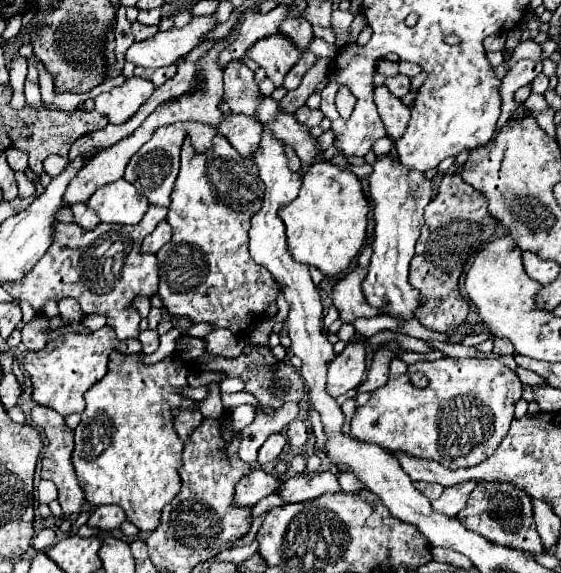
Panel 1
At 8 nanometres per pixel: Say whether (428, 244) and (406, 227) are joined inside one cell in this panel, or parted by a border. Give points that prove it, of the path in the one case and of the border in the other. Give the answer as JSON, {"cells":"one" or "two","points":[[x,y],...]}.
{"cells":"two","points":[[409,279],[409,265],[414,255],[416,242],[420,237],[420,230],[424,225],[424,210],[434,199]]}

